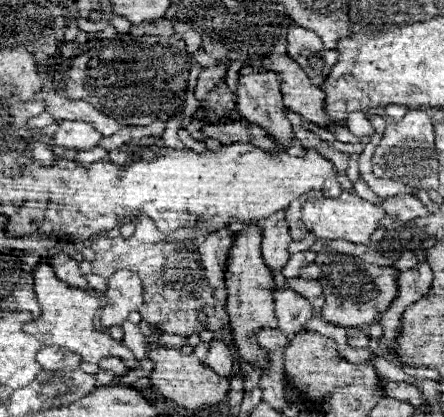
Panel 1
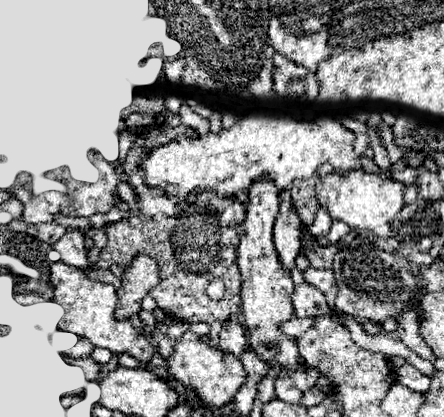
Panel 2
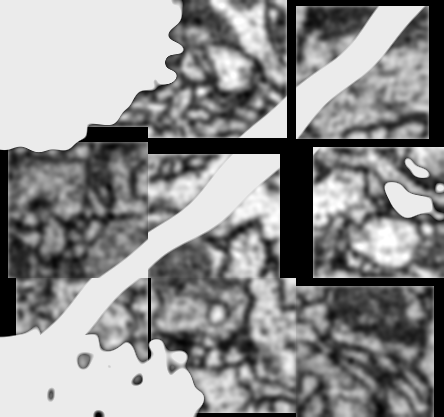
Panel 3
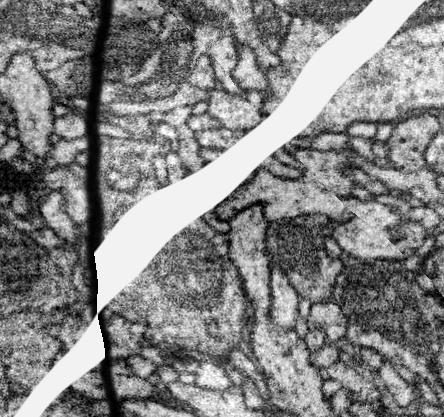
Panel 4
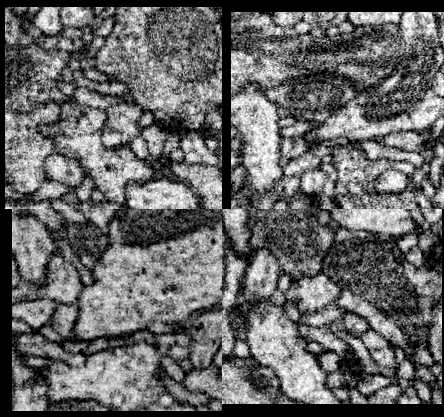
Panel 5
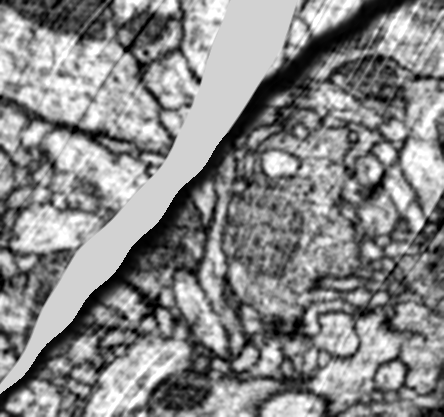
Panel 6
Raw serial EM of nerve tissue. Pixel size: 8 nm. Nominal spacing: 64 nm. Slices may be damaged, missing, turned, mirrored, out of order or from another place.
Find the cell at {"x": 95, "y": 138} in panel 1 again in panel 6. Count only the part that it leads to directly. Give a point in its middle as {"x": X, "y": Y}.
{"x": 394, "y": 131}

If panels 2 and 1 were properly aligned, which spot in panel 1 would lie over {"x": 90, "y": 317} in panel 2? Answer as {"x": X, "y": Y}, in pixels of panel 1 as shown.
{"x": 76, "y": 333}

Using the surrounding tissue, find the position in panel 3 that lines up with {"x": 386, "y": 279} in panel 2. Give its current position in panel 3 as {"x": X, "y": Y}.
{"x": 377, "y": 306}

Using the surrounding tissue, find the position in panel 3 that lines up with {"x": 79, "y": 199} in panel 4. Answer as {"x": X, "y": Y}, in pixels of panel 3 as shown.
{"x": 63, "y": 196}

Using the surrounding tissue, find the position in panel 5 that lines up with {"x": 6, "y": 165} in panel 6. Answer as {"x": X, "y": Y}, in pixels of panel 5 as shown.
{"x": 216, "y": 367}

